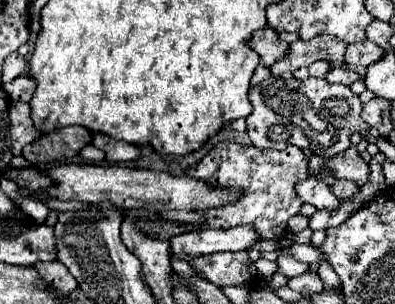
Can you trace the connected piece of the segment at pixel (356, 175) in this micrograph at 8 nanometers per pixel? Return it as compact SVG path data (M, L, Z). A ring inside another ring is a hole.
M348 148L346 152L336 154L334 158L324 158L324 156L310 156L308 158L308 168L320 170L320 168L328 168L328 172L336 178L348 178L354 180L358 186L362 186L368 178L368 164L360 158L360 154L356 152L356 148Z

